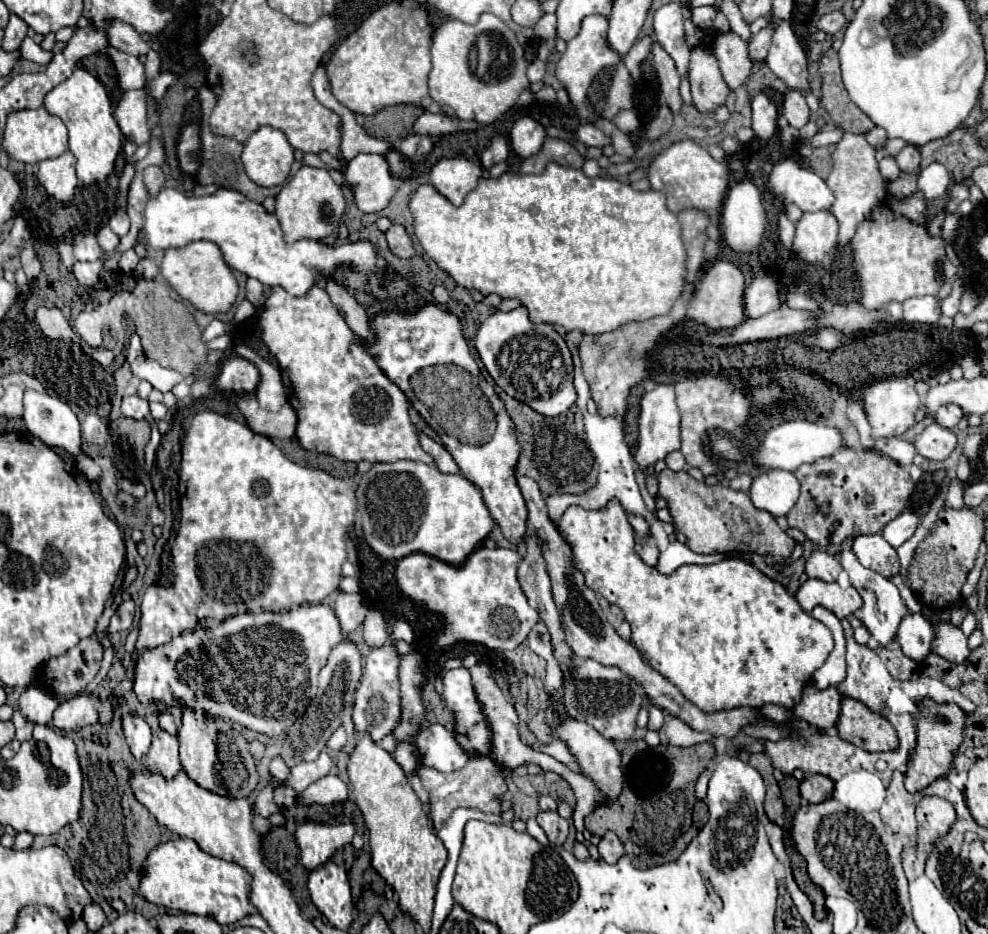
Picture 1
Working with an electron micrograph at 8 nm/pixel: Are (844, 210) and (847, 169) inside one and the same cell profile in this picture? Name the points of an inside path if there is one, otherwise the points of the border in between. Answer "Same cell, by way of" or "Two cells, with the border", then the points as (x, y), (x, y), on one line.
Same cell, by way of (849, 190)

